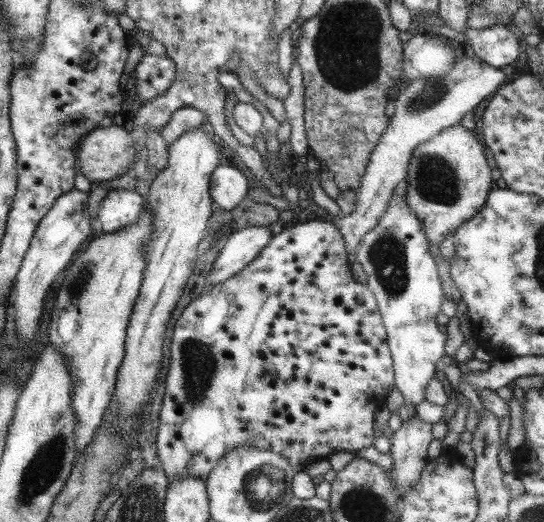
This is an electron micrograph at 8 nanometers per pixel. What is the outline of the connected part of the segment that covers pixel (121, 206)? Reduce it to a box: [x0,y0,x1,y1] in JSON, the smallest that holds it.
[96,188,144,234]

